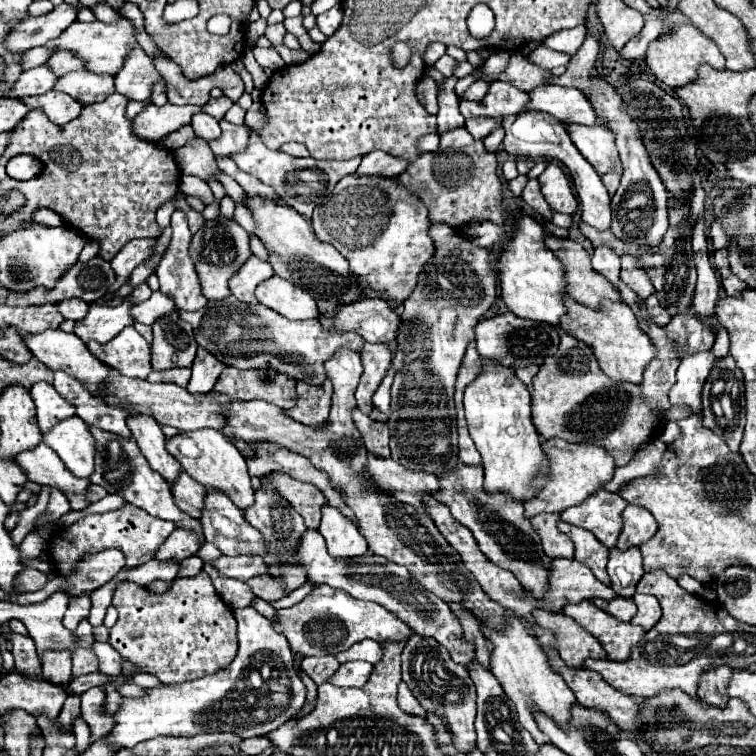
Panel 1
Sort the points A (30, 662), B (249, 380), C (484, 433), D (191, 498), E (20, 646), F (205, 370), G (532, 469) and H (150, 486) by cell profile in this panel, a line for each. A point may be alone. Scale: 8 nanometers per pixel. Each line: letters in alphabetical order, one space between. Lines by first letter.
A E
B
C G
D
F
H

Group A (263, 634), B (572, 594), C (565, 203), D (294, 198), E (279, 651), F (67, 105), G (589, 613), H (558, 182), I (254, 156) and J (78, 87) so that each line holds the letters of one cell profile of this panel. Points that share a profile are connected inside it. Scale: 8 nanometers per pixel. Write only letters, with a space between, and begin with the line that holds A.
A E
B
C H
D I
F
G
J

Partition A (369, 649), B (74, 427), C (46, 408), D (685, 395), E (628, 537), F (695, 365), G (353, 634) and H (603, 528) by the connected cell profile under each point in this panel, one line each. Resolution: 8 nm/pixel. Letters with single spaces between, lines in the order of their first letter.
A
B
C
D F
E
G
H

